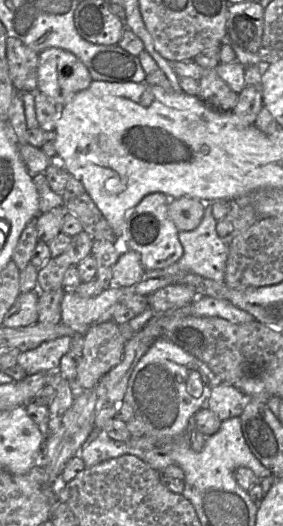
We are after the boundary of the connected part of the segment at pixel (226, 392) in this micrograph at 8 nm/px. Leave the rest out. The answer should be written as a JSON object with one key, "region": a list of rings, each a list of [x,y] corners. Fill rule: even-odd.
{"region":[[[220,384],[212,389],[204,407],[215,412],[223,421],[239,417],[249,398],[232,385]]]}

